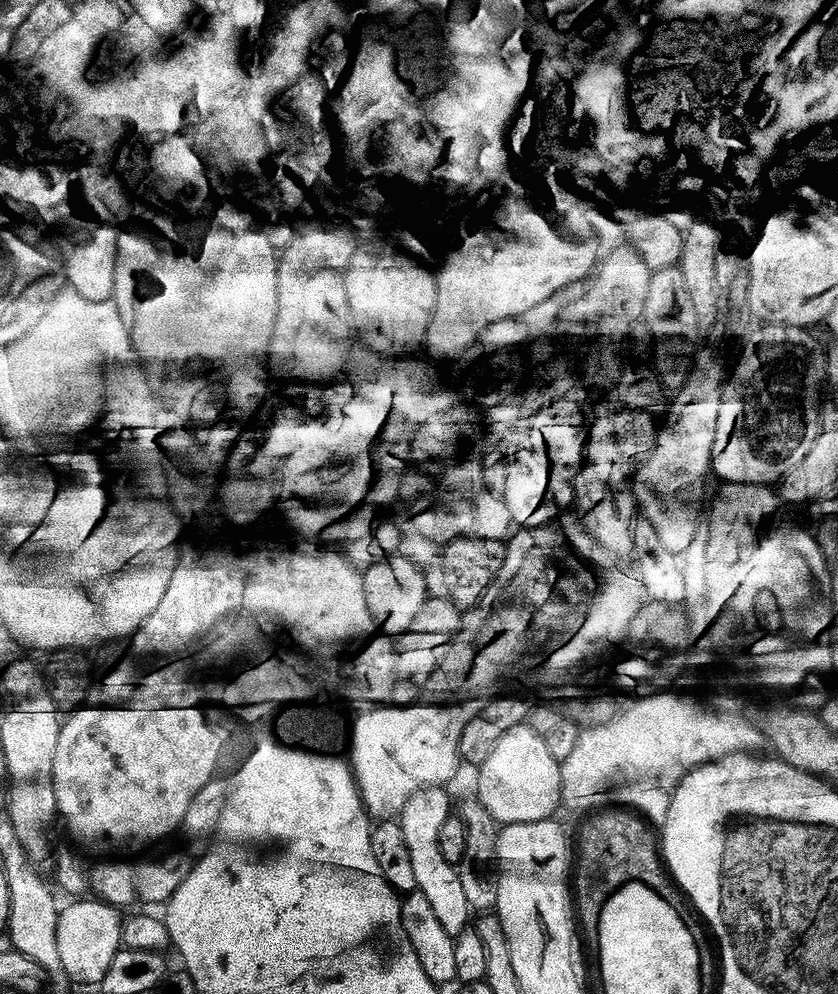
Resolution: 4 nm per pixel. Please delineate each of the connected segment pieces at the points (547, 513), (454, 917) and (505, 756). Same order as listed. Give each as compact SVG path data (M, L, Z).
M535 447L518 448L505 457L506 487L501 494L506 502L506 510L515 527L540 528L542 525L553 523L562 510L569 508L575 501L575 487L573 483L557 474L549 464L544 454Z
M444 786L418 790L410 798L410 802L402 806L398 819L402 826L402 834L406 838L406 846L410 850L410 863L414 869L416 891L421 892L430 901L430 906L434 909L442 930L446 930L446 934L454 938L463 928L469 927L470 909L457 865L446 862L438 846L438 833L442 830L442 822L446 822L446 818L450 815L448 790Z
M527 723L514 726L506 731L502 738L495 743L494 748L488 753L486 760L478 766L480 772L476 776L475 799L496 819L497 825L517 824L518 822L538 822L557 815L556 807L561 807L560 777L561 763L555 761L553 756L546 750L544 737L534 734L534 730L528 728Z

